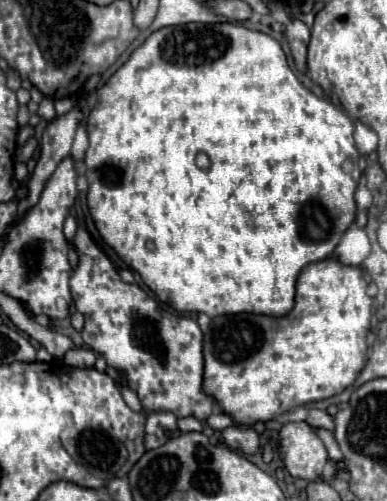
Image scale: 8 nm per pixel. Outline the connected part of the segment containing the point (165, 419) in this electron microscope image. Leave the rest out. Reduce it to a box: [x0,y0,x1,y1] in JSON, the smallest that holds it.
[145,412,177,450]

